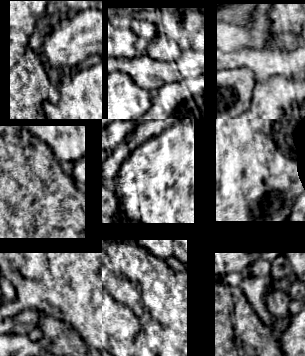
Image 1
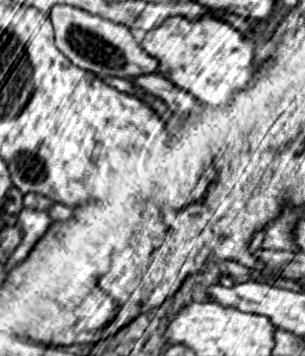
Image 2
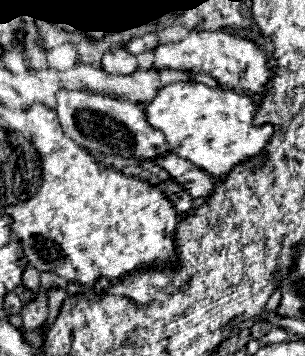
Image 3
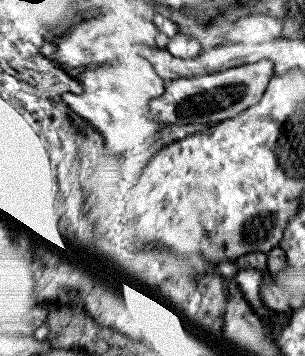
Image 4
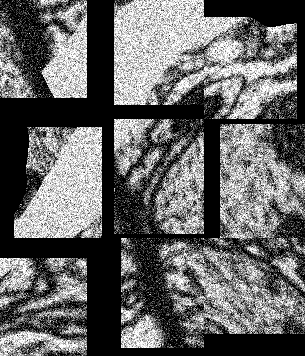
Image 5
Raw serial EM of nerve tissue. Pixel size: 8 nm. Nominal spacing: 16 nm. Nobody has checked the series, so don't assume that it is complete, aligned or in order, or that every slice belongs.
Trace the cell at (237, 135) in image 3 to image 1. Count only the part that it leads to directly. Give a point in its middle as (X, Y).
(96, 110)

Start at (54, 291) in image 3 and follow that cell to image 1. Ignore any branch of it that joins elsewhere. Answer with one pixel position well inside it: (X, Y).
(255, 287)

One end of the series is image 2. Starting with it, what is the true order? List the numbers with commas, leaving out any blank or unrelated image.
2, 5, 1, 4, 3

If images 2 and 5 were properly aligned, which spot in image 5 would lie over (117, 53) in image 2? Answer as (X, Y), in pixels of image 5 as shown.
(186, 100)

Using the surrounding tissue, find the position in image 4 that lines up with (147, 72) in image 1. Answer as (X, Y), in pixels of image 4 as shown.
(165, 64)

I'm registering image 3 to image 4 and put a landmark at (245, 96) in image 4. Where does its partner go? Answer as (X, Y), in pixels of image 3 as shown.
(73, 125)

